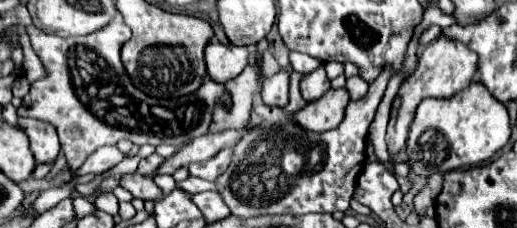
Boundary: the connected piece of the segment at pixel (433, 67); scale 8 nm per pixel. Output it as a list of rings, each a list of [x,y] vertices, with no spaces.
[[[437,38],[431,44],[427,44],[425,50],[419,56],[417,68],[399,86],[397,100],[395,100],[397,106],[395,106],[395,110],[393,110],[391,118],[389,118],[389,126],[387,126],[389,152],[395,154],[401,148],[405,148],[403,140],[405,140],[405,134],[407,134],[407,128],[409,128],[409,120],[413,118],[413,112],[415,112],[417,104],[423,98],[449,98],[455,92],[465,90],[473,82],[475,72],[477,72],[477,54],[471,52],[469,48],[465,48],[461,42],[455,42],[451,38],[447,38],[447,40],[445,38]]]

